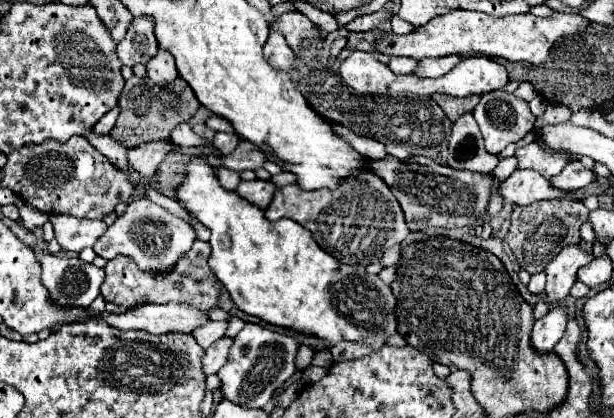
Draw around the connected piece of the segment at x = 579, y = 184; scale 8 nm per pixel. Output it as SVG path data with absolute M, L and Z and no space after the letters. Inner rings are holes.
M572 160L564 166L564 170L550 180L550 184L558 190L580 190L594 180L594 174L582 166L580 160Z

